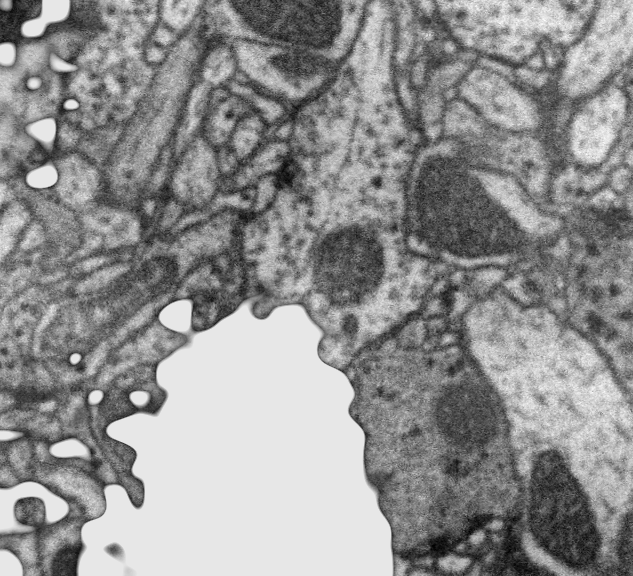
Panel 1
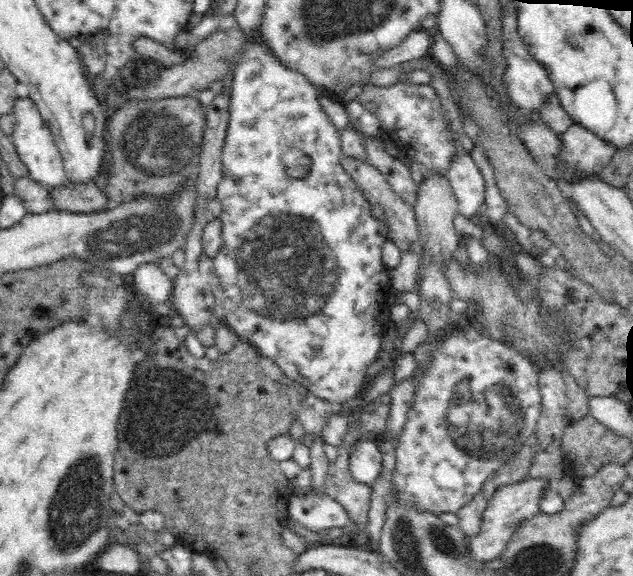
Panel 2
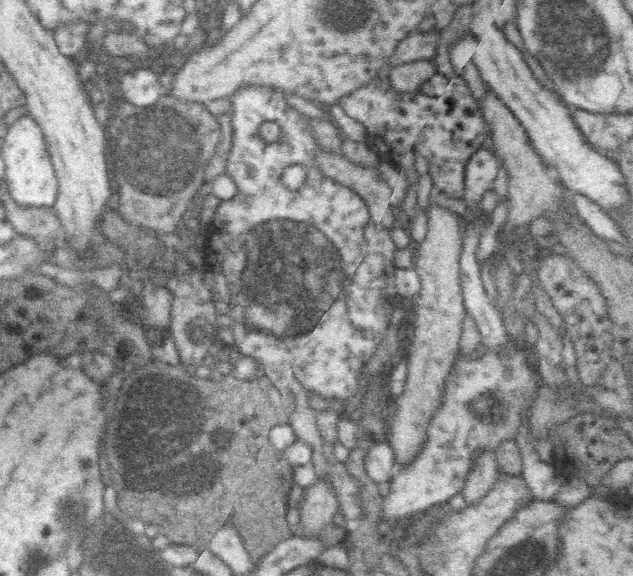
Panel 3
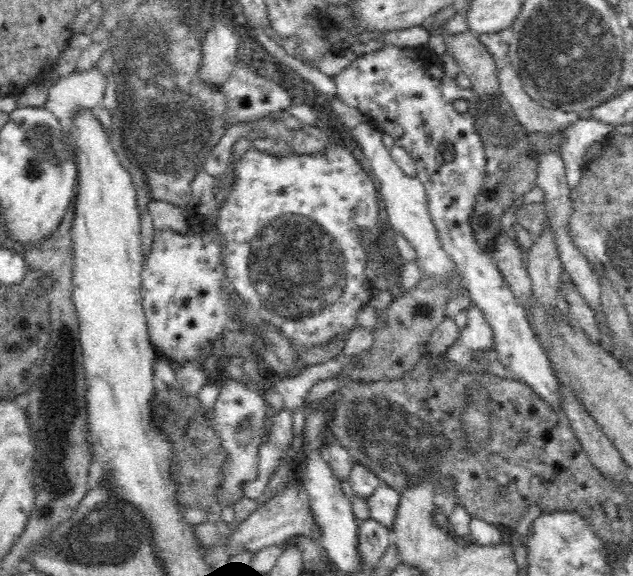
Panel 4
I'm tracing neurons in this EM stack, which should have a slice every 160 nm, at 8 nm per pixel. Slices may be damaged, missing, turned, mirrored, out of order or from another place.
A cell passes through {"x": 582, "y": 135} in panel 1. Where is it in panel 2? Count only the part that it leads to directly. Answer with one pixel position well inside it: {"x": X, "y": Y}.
{"x": 31, "y": 135}

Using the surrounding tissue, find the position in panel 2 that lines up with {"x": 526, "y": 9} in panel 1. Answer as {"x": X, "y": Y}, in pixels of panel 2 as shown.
{"x": 106, "y": 9}

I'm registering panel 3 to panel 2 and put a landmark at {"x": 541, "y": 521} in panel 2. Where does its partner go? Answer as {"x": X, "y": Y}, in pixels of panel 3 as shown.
{"x": 547, "y": 510}

